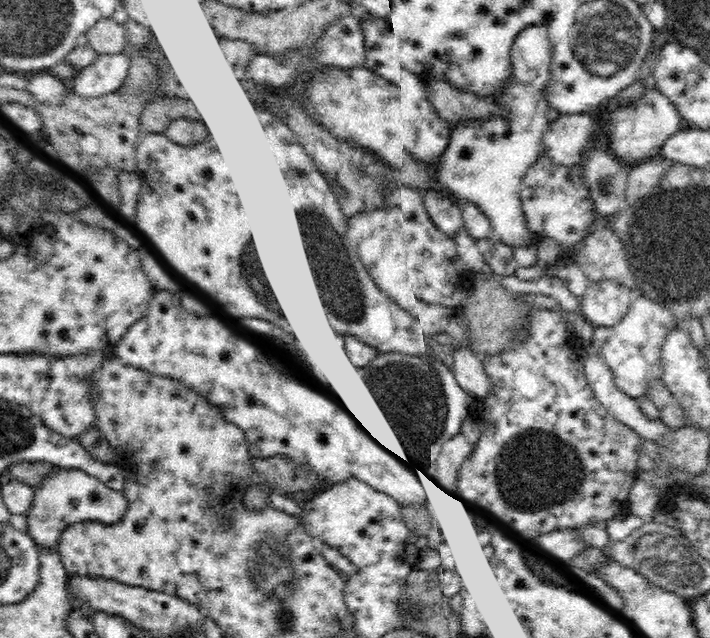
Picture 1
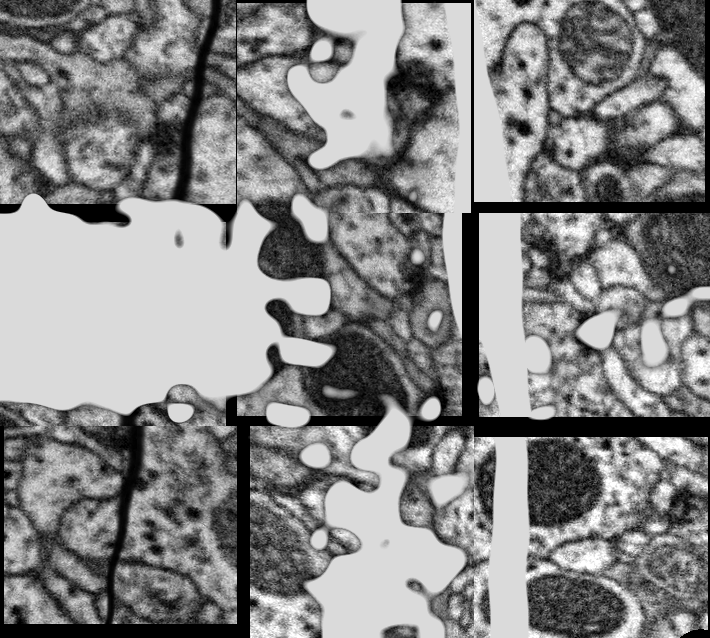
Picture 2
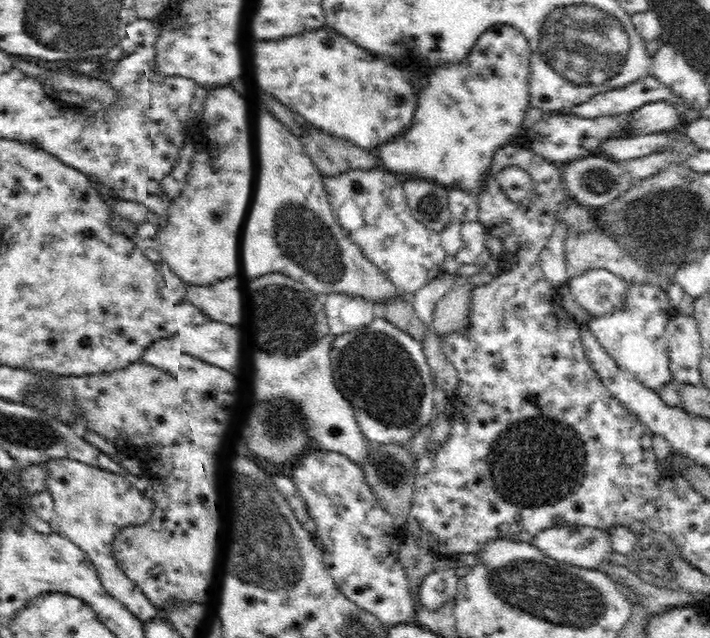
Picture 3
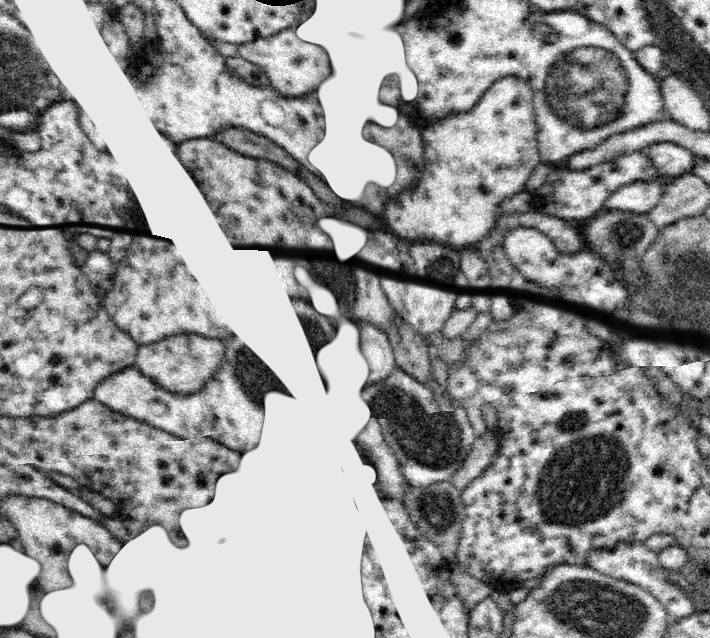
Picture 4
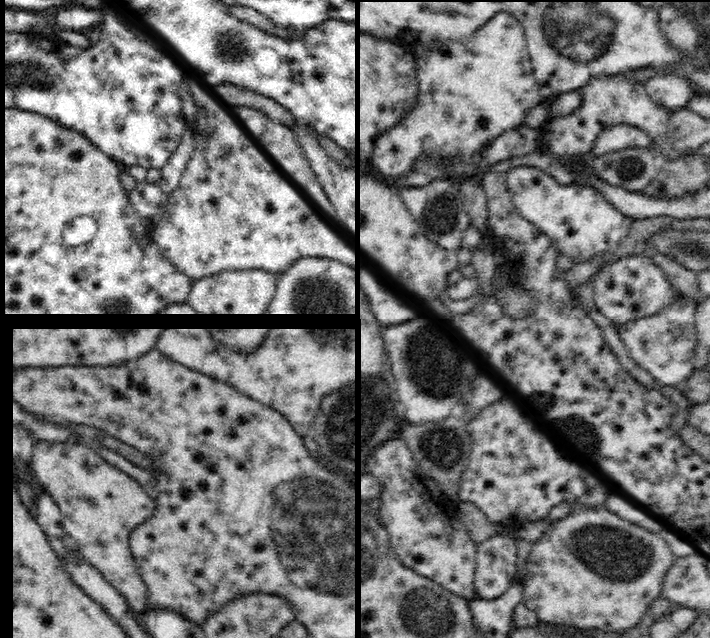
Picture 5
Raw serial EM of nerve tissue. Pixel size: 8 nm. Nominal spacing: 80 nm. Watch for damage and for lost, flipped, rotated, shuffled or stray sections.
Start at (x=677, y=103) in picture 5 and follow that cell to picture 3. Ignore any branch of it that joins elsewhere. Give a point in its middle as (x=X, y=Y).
(x=656, y=118)

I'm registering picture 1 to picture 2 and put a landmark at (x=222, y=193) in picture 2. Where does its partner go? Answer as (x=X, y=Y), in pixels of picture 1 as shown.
(x=225, y=240)

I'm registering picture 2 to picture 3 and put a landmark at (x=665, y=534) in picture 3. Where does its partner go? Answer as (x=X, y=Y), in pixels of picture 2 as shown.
(x=681, y=542)

